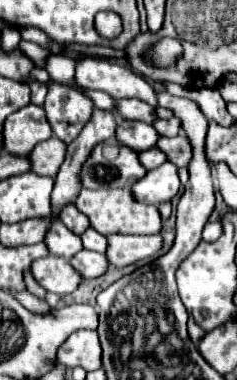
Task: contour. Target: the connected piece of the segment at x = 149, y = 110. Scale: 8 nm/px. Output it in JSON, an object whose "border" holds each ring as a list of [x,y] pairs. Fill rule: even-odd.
{"border":[[[119,99],[115,107],[121,119],[125,121],[143,121],[143,123],[155,121],[155,109],[151,105],[145,105],[139,99]]]}

